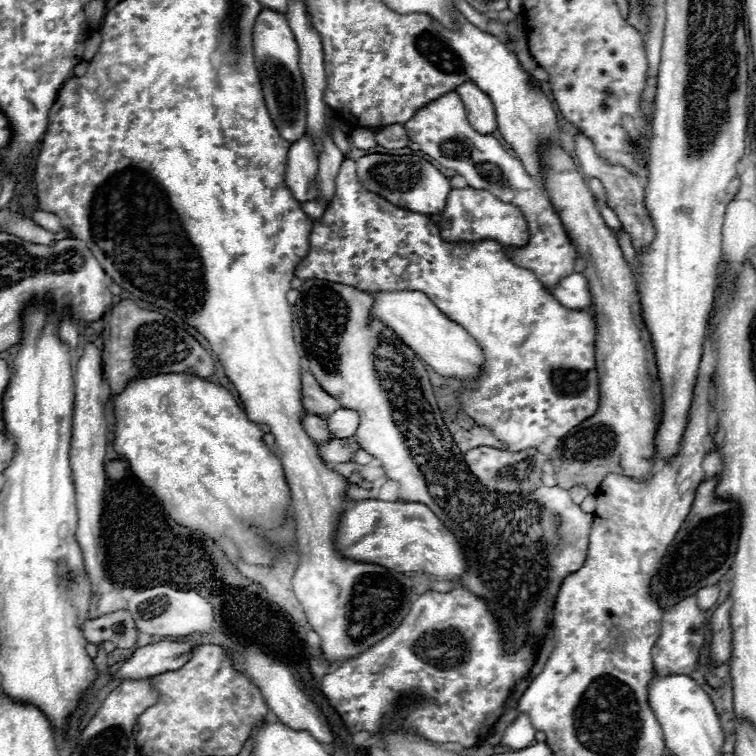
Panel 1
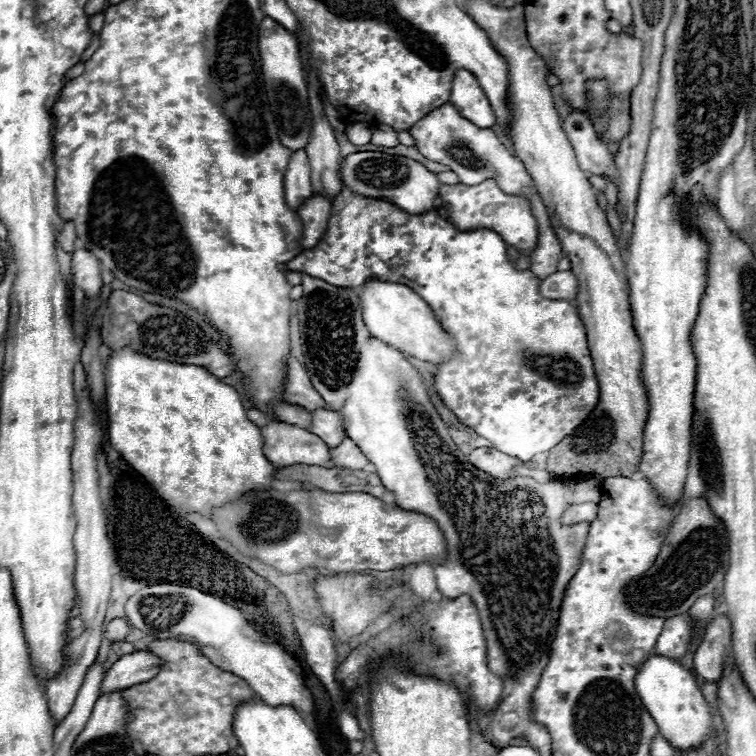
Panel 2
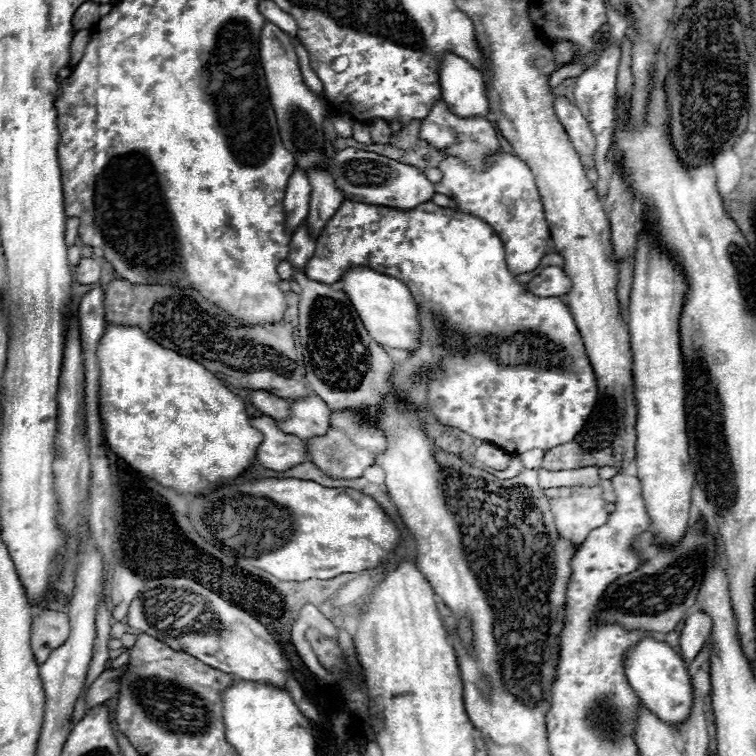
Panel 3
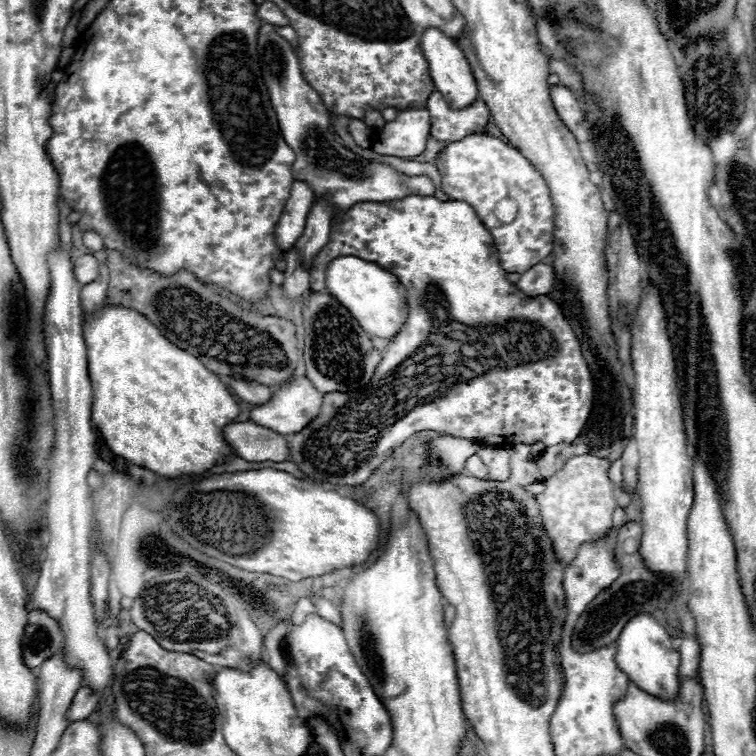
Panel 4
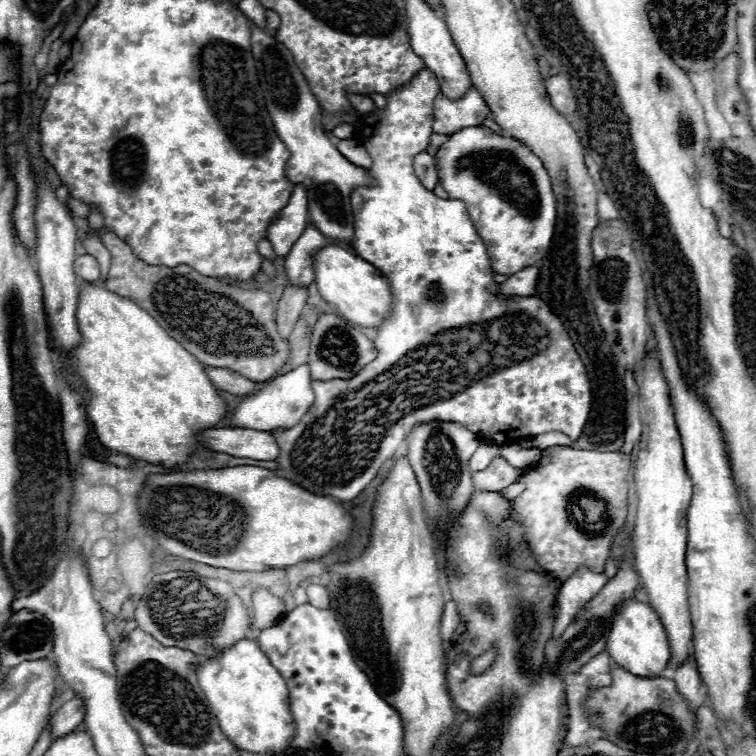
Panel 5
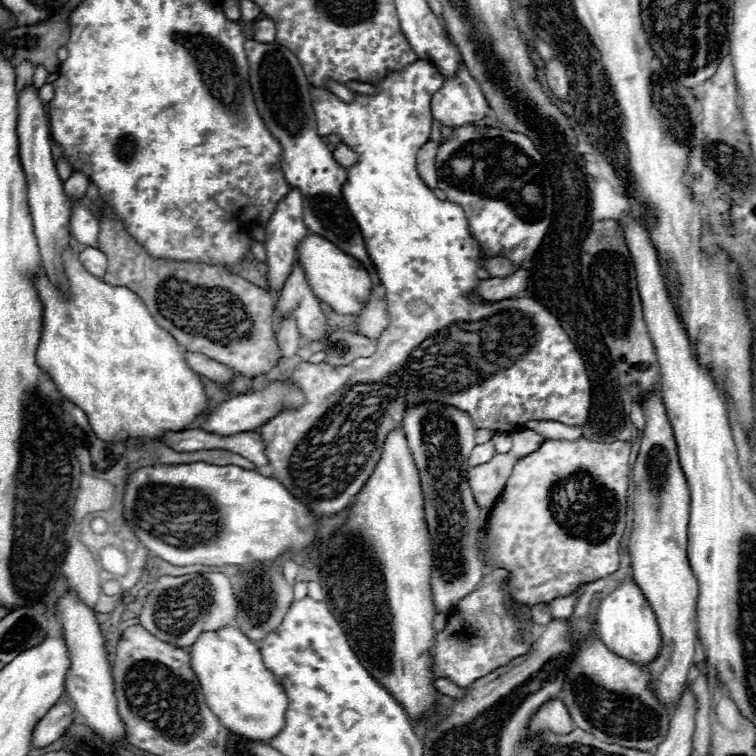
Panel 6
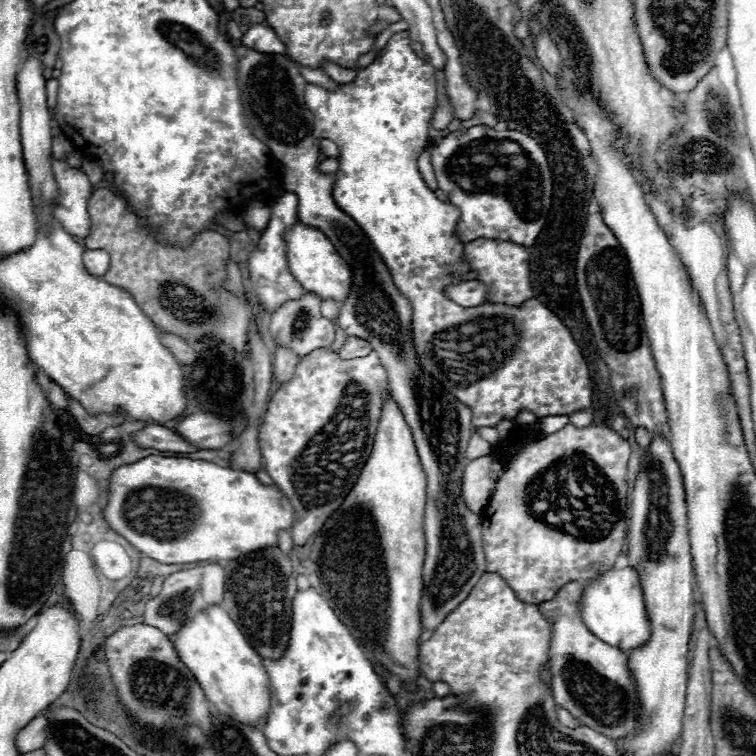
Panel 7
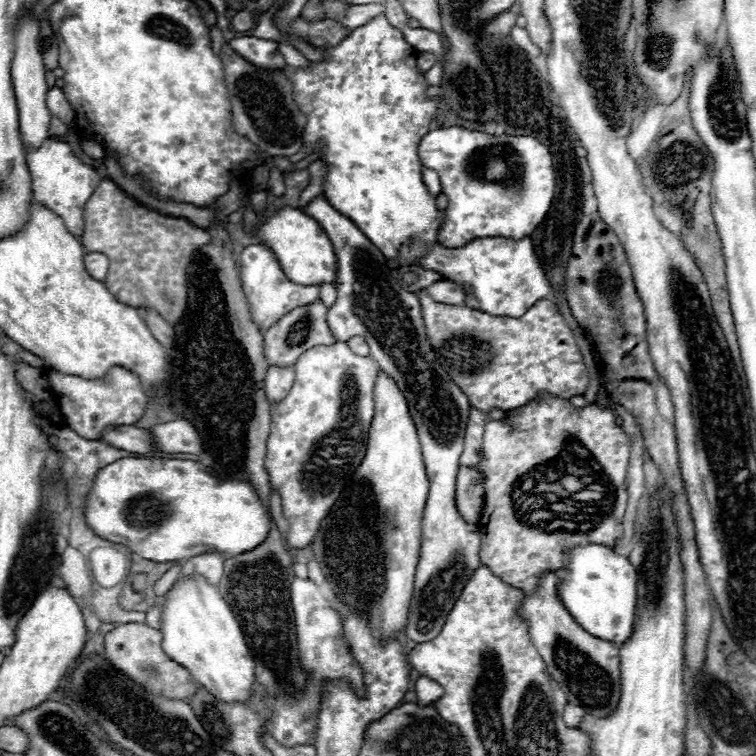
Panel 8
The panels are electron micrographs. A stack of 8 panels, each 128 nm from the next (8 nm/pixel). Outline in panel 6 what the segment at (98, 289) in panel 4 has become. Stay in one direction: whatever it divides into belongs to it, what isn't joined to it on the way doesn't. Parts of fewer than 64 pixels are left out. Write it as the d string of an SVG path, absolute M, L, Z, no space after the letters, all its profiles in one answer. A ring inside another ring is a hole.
M70 198L72 202L72 214L70 214L70 234L86 244L86 246L96 246L98 238L98 218L82 204L82 200Z

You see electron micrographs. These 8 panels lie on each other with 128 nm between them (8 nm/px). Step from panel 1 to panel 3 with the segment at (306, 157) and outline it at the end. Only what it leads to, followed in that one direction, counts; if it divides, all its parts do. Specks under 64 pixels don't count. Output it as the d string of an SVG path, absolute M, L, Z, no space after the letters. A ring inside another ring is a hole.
M294 170L290 176L290 182L286 186L286 196L284 196L284 210L286 210L286 230L294 234L298 226L308 216L308 202L310 202L310 182L308 176L302 170Z

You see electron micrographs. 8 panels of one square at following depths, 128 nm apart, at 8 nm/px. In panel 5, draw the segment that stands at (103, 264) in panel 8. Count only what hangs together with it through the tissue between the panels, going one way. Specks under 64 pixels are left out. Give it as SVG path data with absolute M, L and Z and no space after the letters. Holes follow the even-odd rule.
M90 254L78 256L74 262L74 268L76 268L78 278L84 282L96 282L100 278L100 266L98 266L96 258Z

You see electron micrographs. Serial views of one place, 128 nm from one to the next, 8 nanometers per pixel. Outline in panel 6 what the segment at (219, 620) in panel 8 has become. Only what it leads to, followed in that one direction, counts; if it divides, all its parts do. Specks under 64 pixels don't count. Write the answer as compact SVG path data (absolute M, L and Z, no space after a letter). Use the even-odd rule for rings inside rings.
M224 626L216 632L202 632L190 646L190 656L206 704L228 730L254 740L270 740L282 730L288 706L286 692L278 678L264 666L258 646L240 628Z

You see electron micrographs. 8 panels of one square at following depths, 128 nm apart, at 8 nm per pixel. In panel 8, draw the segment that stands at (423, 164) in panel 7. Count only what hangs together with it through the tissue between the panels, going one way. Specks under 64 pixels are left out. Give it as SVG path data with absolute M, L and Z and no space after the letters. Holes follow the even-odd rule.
M424 168L424 170L422 170L422 178L424 178L424 184L426 184L428 192L436 198L436 196L440 194L440 180L438 180L438 174L436 174L434 170Z

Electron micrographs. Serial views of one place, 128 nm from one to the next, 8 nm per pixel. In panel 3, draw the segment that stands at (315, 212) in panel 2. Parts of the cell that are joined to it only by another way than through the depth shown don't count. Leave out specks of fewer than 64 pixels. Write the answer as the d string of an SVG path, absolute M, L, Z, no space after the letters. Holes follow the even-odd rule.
M300 226L294 234L292 234L292 242L290 242L290 254L288 254L288 262L292 264L292 268L296 270L306 270L306 262L314 256L314 238L310 238L308 228Z

